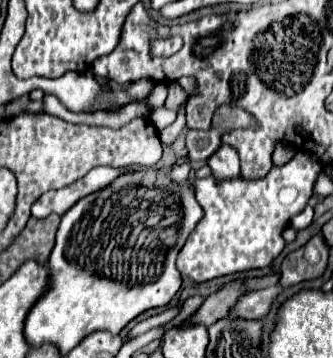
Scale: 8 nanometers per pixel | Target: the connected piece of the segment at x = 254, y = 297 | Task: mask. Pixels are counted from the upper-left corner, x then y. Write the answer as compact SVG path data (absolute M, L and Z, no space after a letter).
M267 287L267 289L251 291L239 299L239 303L233 307L231 315L243 317L243 319L261 319L269 313L277 295L279 295L279 287Z

